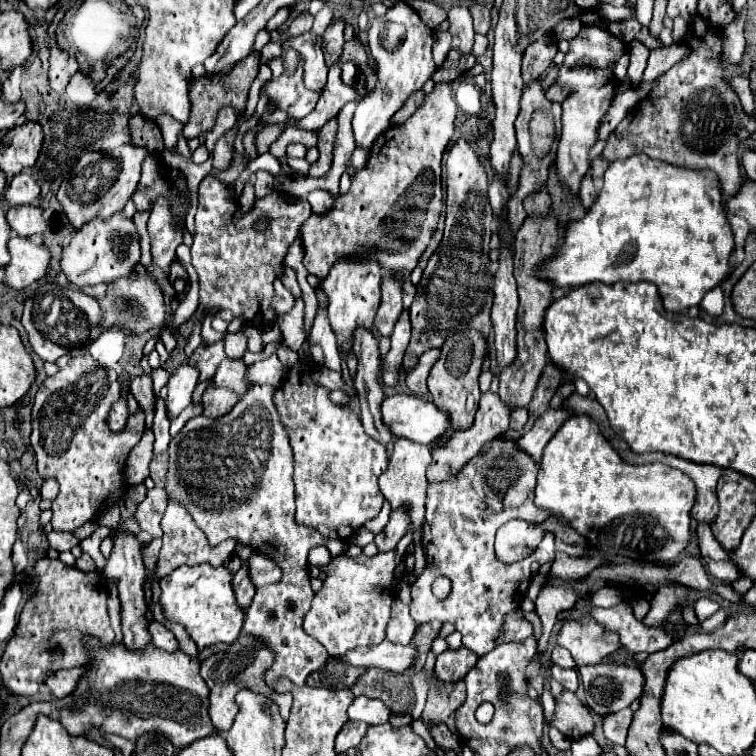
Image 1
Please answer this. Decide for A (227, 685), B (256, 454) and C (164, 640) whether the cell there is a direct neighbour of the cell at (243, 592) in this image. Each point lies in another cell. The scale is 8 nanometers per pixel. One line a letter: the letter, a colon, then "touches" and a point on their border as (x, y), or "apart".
A: apart
B: touches (252, 600)
C: apart

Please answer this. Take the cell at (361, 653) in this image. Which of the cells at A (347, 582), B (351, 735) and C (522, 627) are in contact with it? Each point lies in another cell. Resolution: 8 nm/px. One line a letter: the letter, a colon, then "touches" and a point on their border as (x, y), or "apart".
A: touches (363, 645)
B: apart
C: apart

